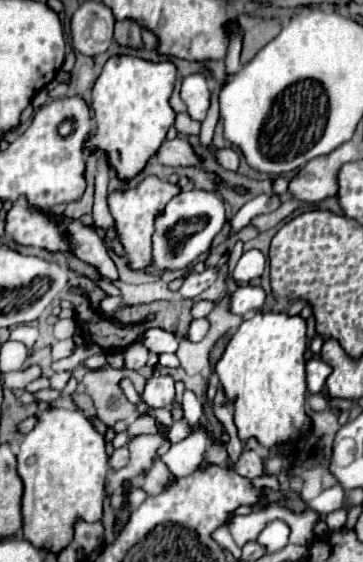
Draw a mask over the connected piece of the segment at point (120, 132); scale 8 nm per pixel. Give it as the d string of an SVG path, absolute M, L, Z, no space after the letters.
M117 55L105 63L103 73L99 75L93 87L93 111L95 111L97 127L95 127L95 133L85 141L85 149L89 153L95 153L95 151L107 153L109 167L115 169L121 181L131 181L145 169L147 161L155 157L159 147L163 145L169 127L175 123L175 111L169 105L173 83L175 83L173 63L149 63L137 57L129 57L129 55Z

